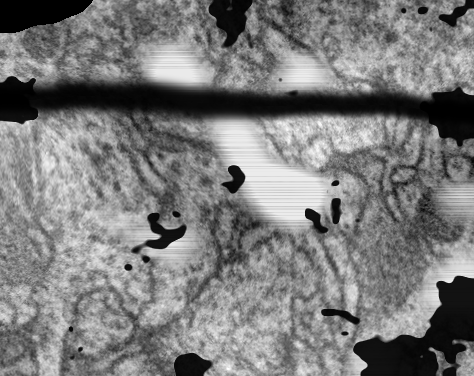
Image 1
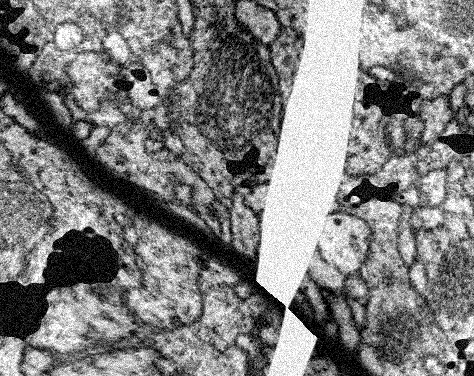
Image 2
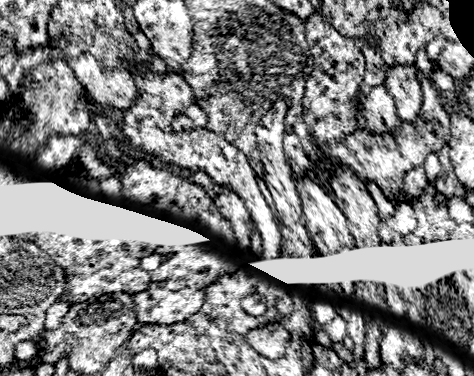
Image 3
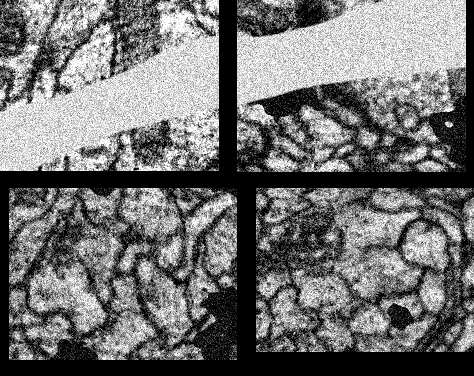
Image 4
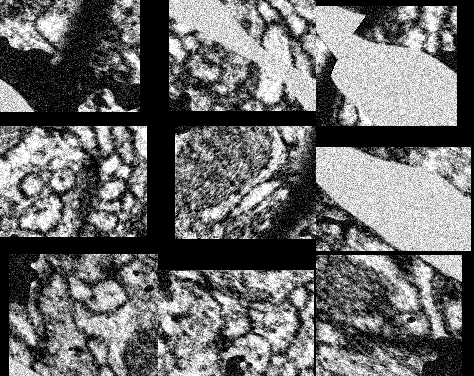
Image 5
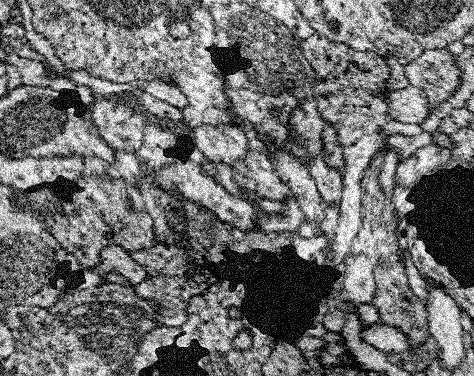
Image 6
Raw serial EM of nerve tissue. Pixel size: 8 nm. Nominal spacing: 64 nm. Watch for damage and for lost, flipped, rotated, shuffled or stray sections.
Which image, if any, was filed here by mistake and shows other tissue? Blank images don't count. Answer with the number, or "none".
4

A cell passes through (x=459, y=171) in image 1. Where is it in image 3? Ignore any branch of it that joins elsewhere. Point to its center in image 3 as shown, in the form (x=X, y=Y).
(x=458, y=212)

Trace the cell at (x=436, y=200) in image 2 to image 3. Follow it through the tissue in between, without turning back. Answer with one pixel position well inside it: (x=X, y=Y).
(x=416, y=182)

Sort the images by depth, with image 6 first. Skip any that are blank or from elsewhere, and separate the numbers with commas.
6, 5, 3, 2, 1

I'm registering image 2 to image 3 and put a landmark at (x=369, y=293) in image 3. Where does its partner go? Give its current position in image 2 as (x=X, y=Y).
(x=378, y=258)

